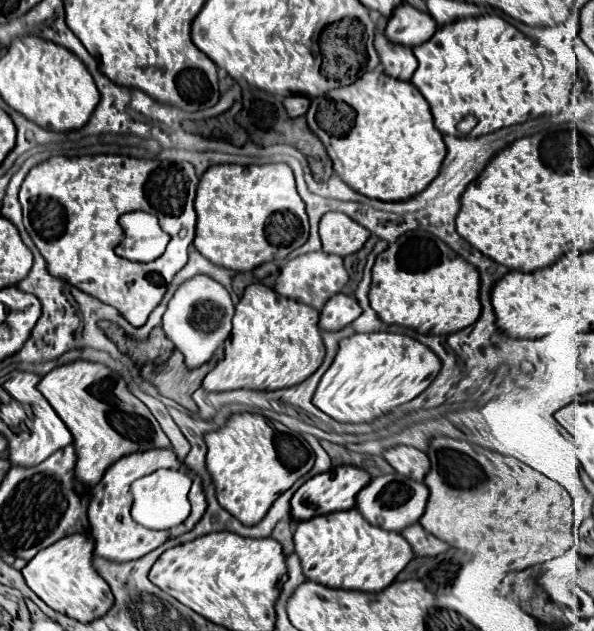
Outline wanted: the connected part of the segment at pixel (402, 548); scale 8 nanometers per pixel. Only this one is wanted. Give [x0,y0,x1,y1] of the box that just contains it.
[294,509,414,593]

